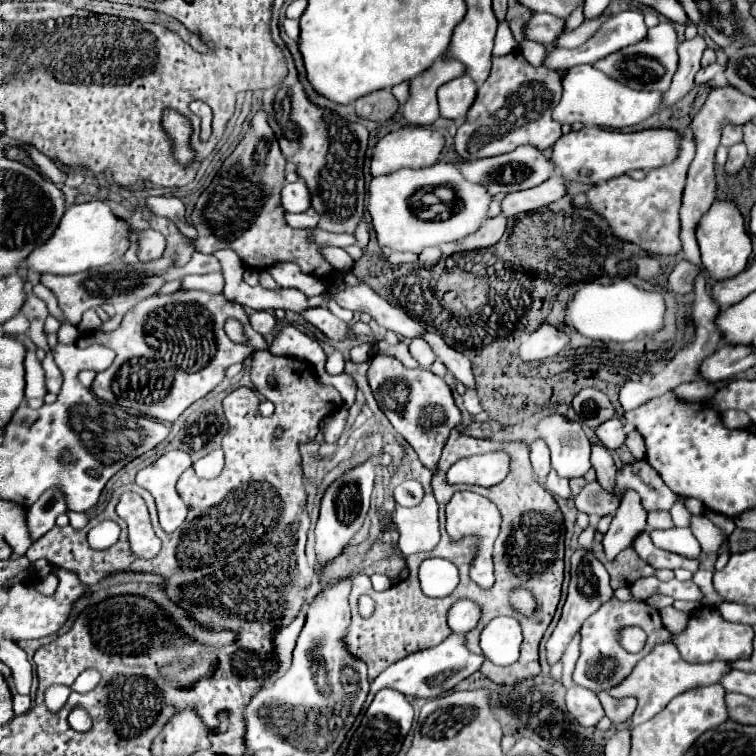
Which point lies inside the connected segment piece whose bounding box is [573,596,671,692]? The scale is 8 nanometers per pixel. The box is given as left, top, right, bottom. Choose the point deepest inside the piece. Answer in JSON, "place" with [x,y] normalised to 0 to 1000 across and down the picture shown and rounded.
{"place":[798,877]}

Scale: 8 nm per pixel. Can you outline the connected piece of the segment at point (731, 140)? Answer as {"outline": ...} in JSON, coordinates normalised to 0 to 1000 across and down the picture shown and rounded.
{"outline":[[[956,169],[956,180],[954,180],[954,190],[956,193],[967,193],[967,190],[975,190],[983,185],[983,175],[980,169]]]}

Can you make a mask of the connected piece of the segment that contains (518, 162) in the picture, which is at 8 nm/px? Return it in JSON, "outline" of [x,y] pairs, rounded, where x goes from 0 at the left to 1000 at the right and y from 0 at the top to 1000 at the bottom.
{"outline":[[[687,193],[684,198],[663,204],[663,206],[649,206],[649,209],[639,209],[639,212],[610,212],[610,214],[599,214],[599,217],[607,222],[607,228],[615,233],[615,238],[639,243],[644,249],[644,254],[649,254],[649,259],[713,246],[731,230],[729,212],[705,193]]]}

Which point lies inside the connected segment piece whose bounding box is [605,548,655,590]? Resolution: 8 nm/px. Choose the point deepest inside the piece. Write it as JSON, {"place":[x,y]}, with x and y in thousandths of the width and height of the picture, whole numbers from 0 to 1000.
{"place":[828,751]}

